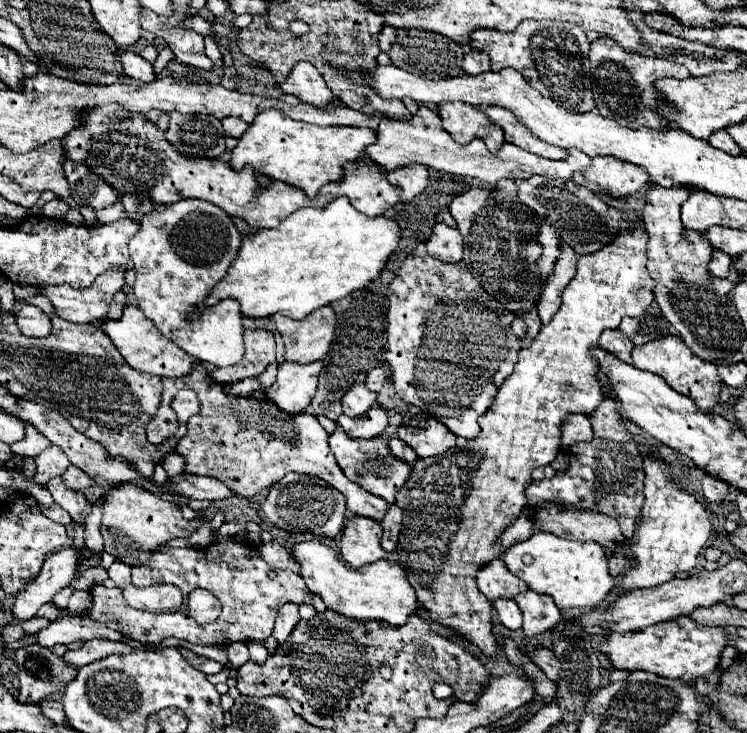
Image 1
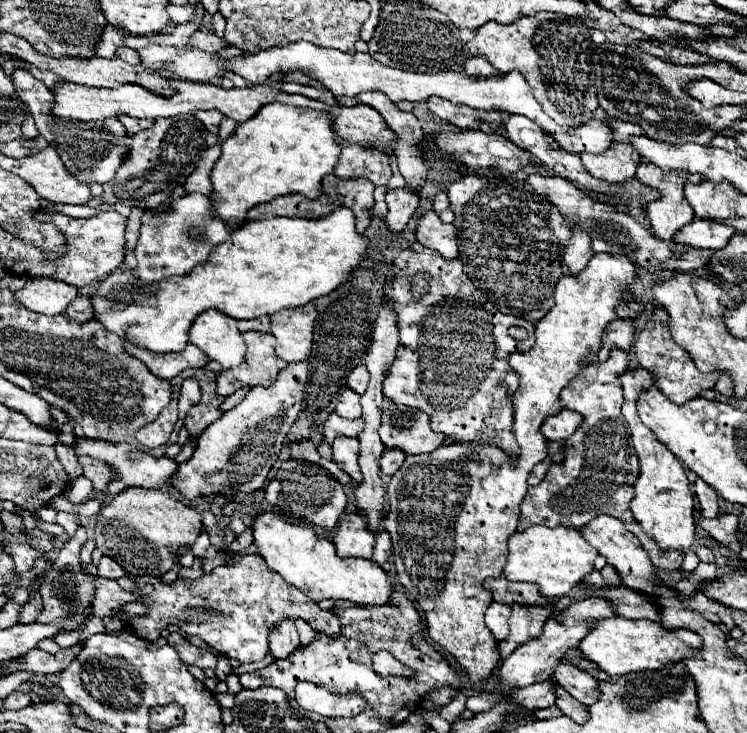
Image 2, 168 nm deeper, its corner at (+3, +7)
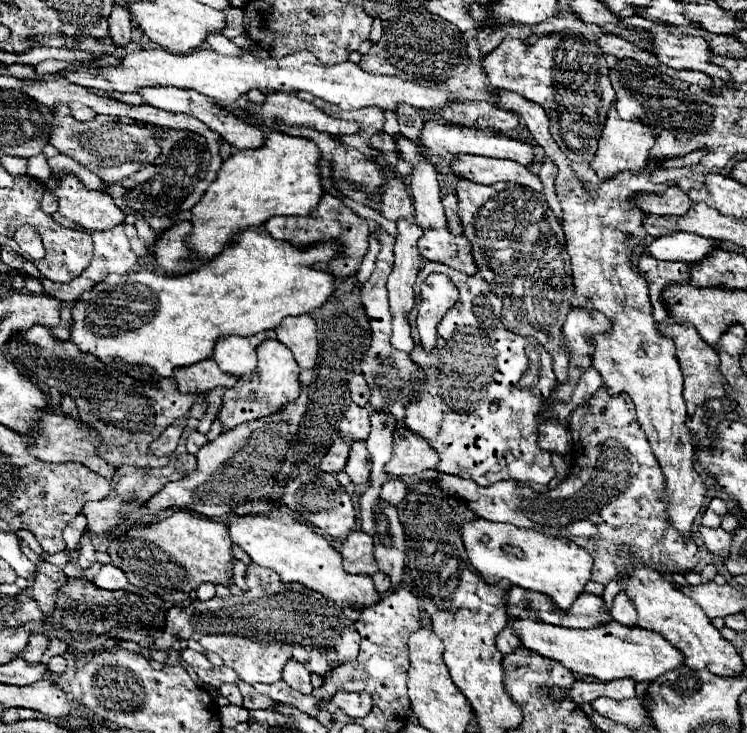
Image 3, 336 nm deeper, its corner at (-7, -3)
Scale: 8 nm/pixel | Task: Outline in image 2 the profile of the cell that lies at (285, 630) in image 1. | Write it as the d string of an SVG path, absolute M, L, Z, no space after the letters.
M284 616L276 626L272 626L270 650L274 658L288 658L288 654L292 654L292 650L296 650L298 644L300 644L298 632L288 616Z

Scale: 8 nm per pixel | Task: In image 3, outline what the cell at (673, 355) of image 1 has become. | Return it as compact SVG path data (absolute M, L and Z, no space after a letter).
M666 318L664 322L658 324L658 330L662 336L674 340L676 344L676 358L680 362L680 368L684 372L684 402L686 402L686 408L688 408L688 416L694 416L696 408L712 398L724 398L726 392L724 392L724 386L726 386L726 380L724 376L718 372L718 364L720 364L720 358L718 358L718 352L714 348L710 348L696 332L694 326L688 326L688 324L678 324L674 318Z

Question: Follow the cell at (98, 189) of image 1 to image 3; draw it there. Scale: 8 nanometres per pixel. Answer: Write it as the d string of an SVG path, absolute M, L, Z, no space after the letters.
M66 114L64 126L60 124L60 128L56 128L56 134L62 136L50 136L50 144L58 148L58 152L88 166L104 182L124 180L126 176L138 172L142 166L152 164L160 154L160 146L156 144L152 132L146 126L136 126L136 124L120 124L114 120L76 122L72 114Z

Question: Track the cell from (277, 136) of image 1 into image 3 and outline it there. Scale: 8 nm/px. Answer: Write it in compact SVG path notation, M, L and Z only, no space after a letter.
M272 132L258 150L238 150L224 160L216 180L192 208L188 248L198 260L214 258L230 238L246 228L258 228L272 216L308 216L324 194L318 176L318 148L306 138Z

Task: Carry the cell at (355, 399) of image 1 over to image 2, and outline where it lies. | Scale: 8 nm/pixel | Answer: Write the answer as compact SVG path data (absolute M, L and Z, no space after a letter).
M346 388L340 396L340 402L334 408L336 414L344 416L344 418L360 418L362 416L362 408L360 408L360 394L356 394L354 390Z

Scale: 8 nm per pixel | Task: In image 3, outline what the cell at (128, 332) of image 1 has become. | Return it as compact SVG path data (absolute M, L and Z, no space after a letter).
M204 360L194 366L178 368L174 380L178 382L178 390L182 394L206 394L218 386L232 388L238 378L226 372L220 372L214 360Z

